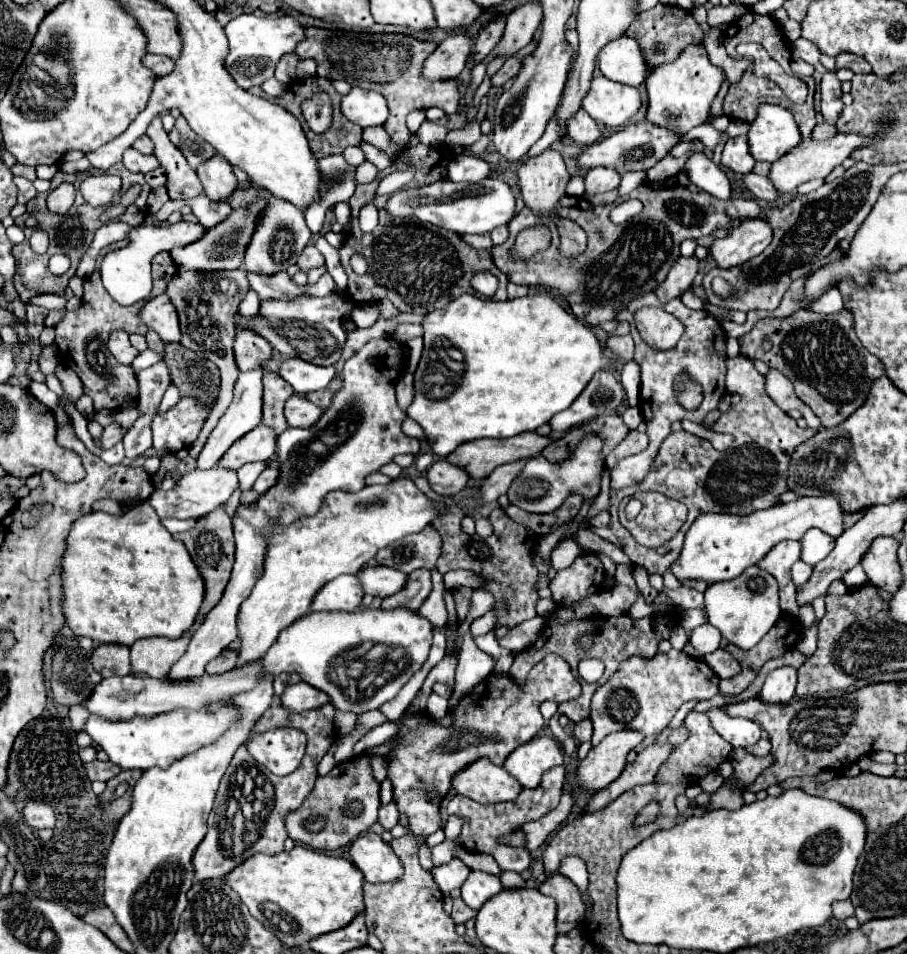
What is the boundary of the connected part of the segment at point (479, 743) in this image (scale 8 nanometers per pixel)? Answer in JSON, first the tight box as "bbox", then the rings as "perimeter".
{"bbox":[387,655,581,835],"perimeter":[[[547,655],[529,671],[525,685],[513,685],[509,677],[501,675],[489,675],[481,681],[481,685],[451,711],[455,717],[453,727],[441,727],[437,723],[423,725],[419,717],[407,719],[401,729],[401,743],[389,753],[387,777],[393,781],[393,797],[399,811],[409,817],[413,833],[431,835],[441,827],[439,801],[449,793],[449,781],[457,769],[463,769],[477,757],[489,757],[495,765],[501,765],[509,751],[541,731],[543,717],[539,705],[543,701],[561,703],[577,699],[579,695],[581,685],[573,677],[569,663],[559,655]]]}

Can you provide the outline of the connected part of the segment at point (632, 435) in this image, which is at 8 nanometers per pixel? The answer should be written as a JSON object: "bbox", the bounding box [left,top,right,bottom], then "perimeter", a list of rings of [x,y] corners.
{"bbox":[605,431,649,471],"perimeter":[[[629,431],[629,435],[607,455],[605,459],[605,465],[607,469],[611,471],[615,467],[617,461],[621,461],[623,457],[627,455],[635,455],[635,453],[641,453],[645,447],[649,445],[649,437],[647,433],[639,433],[639,431]]]}

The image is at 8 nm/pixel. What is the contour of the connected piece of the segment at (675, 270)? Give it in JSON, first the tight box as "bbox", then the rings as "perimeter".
{"bbox":[655,257,699,303],"perimeter":[[[679,257],[673,263],[667,279],[655,291],[659,301],[667,303],[667,301],[679,297],[683,291],[687,291],[693,283],[697,271],[699,271],[699,259],[697,257]]]}

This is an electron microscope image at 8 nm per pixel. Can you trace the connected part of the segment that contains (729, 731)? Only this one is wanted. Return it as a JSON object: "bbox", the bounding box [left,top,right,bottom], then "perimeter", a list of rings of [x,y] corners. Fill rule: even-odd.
{"bbox":[707,707,761,749],"perimeter":[[[721,707],[709,709],[707,715],[713,721],[713,727],[717,729],[717,733],[723,739],[727,739],[733,747],[747,749],[749,745],[753,745],[761,737],[761,727],[755,721],[727,717],[725,713],[721,713]]]}

